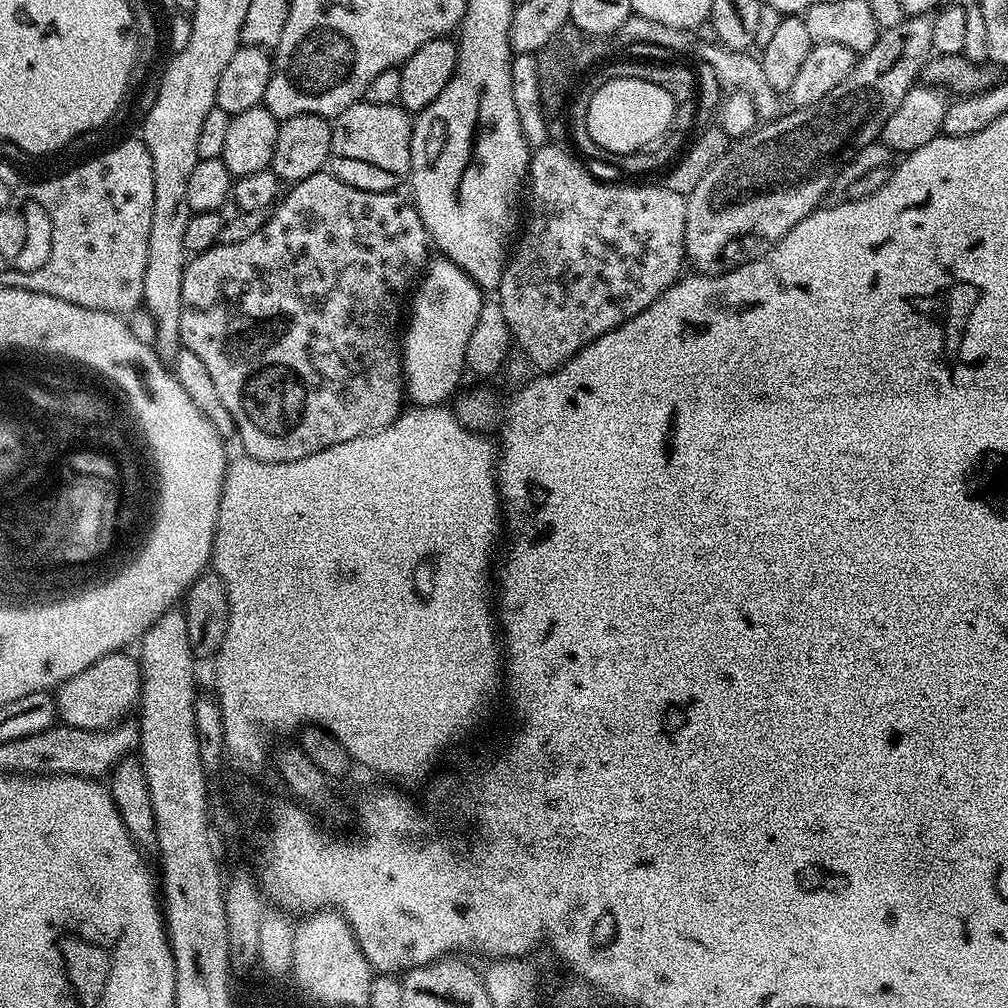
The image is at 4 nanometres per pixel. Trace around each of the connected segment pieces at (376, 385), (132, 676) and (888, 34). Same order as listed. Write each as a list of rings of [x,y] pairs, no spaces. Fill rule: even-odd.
[[[328,170],[310,174],[310,178],[295,181],[289,188],[292,189],[289,192],[287,189],[286,195],[275,205],[258,234],[245,238],[242,242],[219,243],[215,248],[193,255],[185,263],[182,278],[181,345],[194,350],[194,354],[198,354],[199,360],[205,364],[206,371],[210,373],[214,387],[218,390],[218,398],[222,398],[226,410],[230,410],[232,420],[236,423],[236,432],[244,435],[243,451],[256,460],[275,464],[301,460],[310,454],[338,446],[338,442],[350,442],[350,438],[376,432],[379,428],[390,426],[400,417],[406,404],[402,340],[398,335],[402,324],[400,303],[403,300],[405,303],[410,289],[417,283],[430,260],[430,237],[422,226],[419,214],[405,197],[404,201],[402,197],[396,196],[400,194],[395,191],[358,190],[342,182]]]
[[[127,651],[107,652],[98,662],[86,666],[82,674],[74,674],[55,689],[57,717],[65,725],[82,730],[109,729],[133,715],[140,702],[140,661]]]
[[[909,16],[902,22],[898,22],[898,26],[890,26],[883,29],[877,35],[874,46],[870,46],[870,50],[866,50],[857,59],[854,70],[850,70],[850,74],[844,79],[839,86],[834,86],[834,90],[830,90],[830,94],[826,94],[826,98],[822,98],[822,102],[814,102],[814,106],[806,106],[795,110],[788,110],[788,113],[777,115],[775,118],[769,119],[767,122],[761,123],[749,136],[737,139],[735,143],[729,147],[722,158],[718,158],[718,162],[714,162],[714,166],[710,166],[710,170],[706,170],[706,174],[702,174],[702,182],[698,182],[698,186],[694,186],[694,190],[688,195],[686,206],[686,234],[684,235],[684,254],[689,265],[693,264],[697,273],[706,276],[723,276],[725,272],[734,270],[738,266],[742,266],[746,262],[758,259],[763,252],[767,252],[771,245],[776,244],[790,230],[794,230],[794,226],[798,222],[802,222],[802,218],[806,218],[809,214],[816,211],[825,203],[824,195],[829,191],[833,191],[836,176],[840,172],[840,167],[848,160],[854,159],[858,154],[858,150],[862,150],[867,144],[874,144],[880,140],[880,131],[882,126],[886,126],[886,118],[890,118],[890,114],[894,114],[894,110],[898,110],[898,105],[902,102],[902,98],[906,98],[906,94],[921,79],[924,65],[928,63],[933,55],[932,39],[934,38],[934,26],[932,25],[932,16]]]

